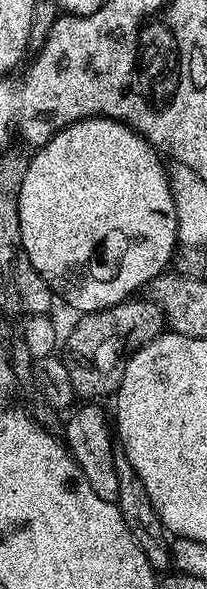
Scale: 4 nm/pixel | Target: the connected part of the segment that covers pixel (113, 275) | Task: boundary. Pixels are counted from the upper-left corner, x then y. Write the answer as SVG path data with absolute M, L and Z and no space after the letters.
M88 117L76 121L74 125L69 125L65 129L60 129L46 145L40 146L34 153L37 154L33 158L28 158L26 174L23 175L22 193L19 195L19 221L22 223L21 248L23 256L29 260L31 267L35 267L35 271L39 271L43 279L47 279L47 283L60 300L62 297L71 308L77 309L78 314L103 311L140 294L137 293L140 289L142 292L156 277L170 268L170 261L179 242L173 196L169 193L167 165L162 154L148 145L139 134L134 133L129 126L122 125L119 121L111 121L107 117Z

